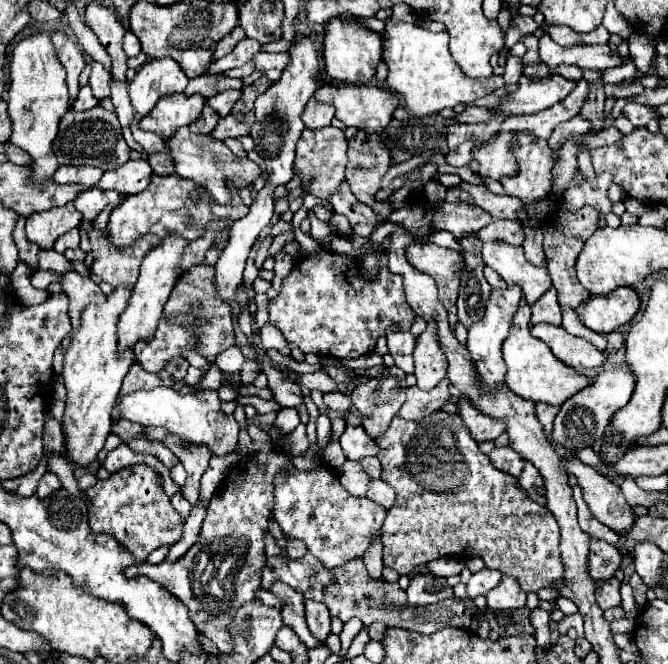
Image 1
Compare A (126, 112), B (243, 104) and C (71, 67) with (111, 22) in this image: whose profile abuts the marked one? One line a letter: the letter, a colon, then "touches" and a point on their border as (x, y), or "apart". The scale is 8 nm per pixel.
A: touches (119, 82)
B: apart
C: apart

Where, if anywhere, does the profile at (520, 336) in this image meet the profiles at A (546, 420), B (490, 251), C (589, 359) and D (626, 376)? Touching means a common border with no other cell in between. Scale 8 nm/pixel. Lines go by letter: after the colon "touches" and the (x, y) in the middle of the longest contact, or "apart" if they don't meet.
A: touches (548, 403)
B: touches (526, 300)
C: touches (552, 352)
D: touches (576, 392)

